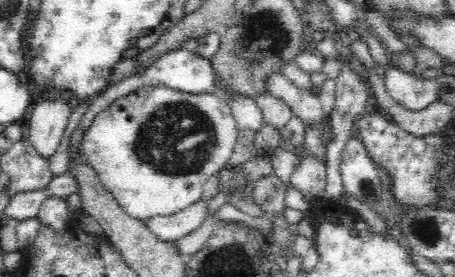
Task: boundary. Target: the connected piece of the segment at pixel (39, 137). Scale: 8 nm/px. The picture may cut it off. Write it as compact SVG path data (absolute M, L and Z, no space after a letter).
M62 94L42 99L34 106L28 140L42 157L48 159L58 149L71 111L69 98L62 97Z

